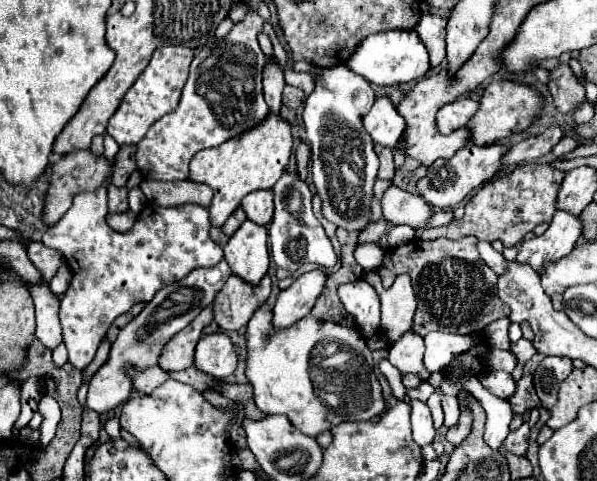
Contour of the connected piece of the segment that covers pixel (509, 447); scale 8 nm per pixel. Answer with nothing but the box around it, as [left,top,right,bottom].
[500,424,530,456]

